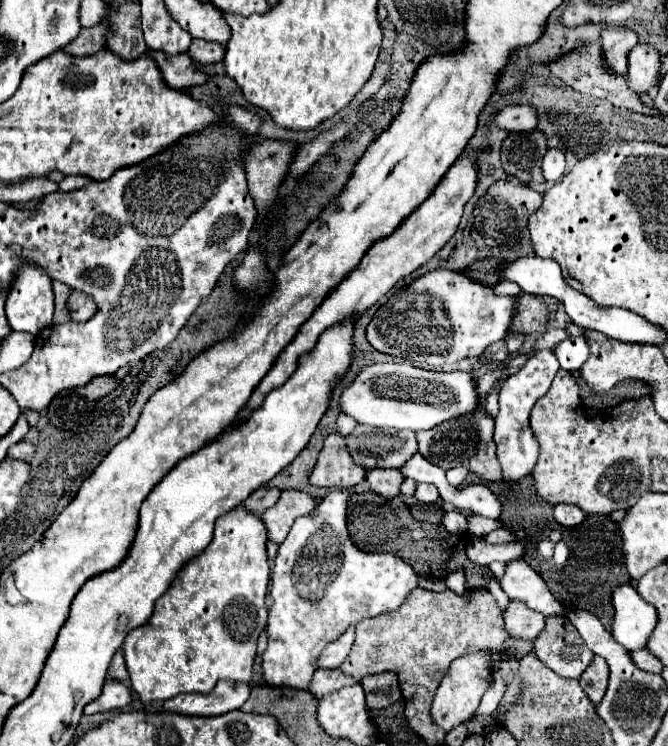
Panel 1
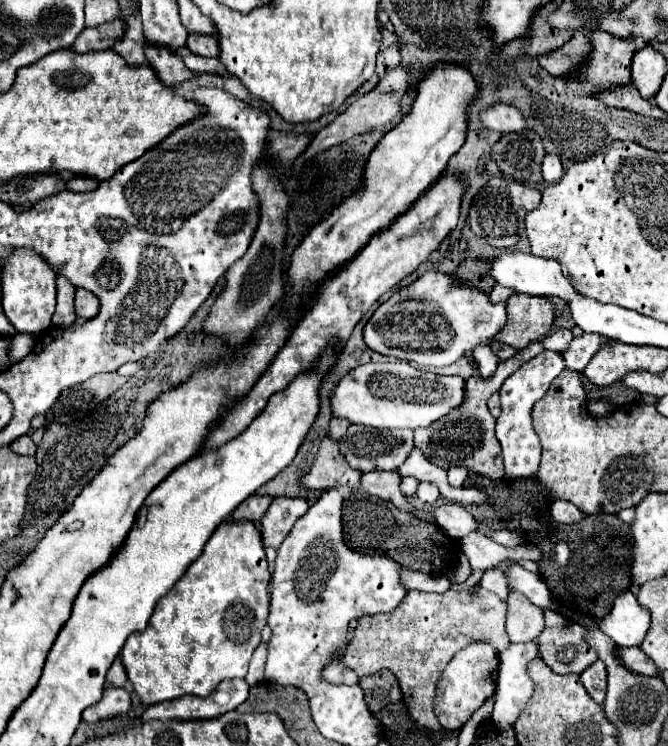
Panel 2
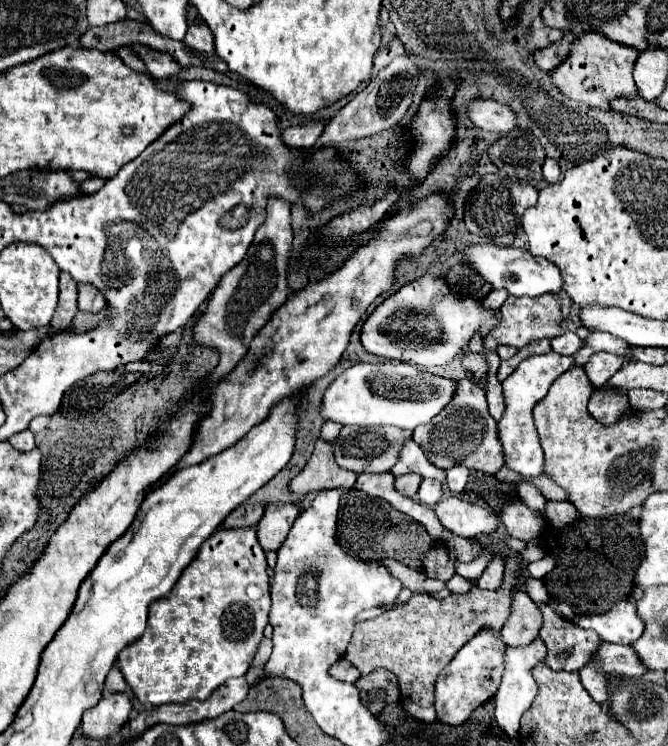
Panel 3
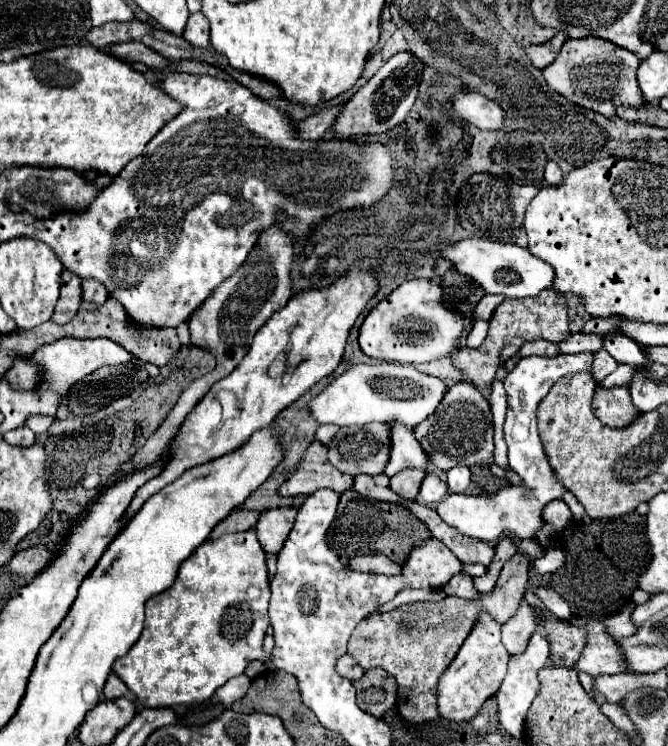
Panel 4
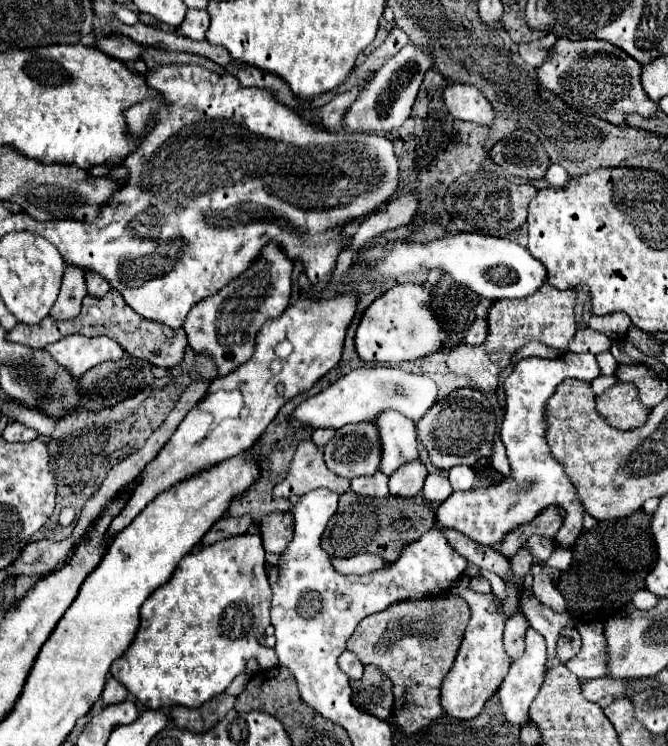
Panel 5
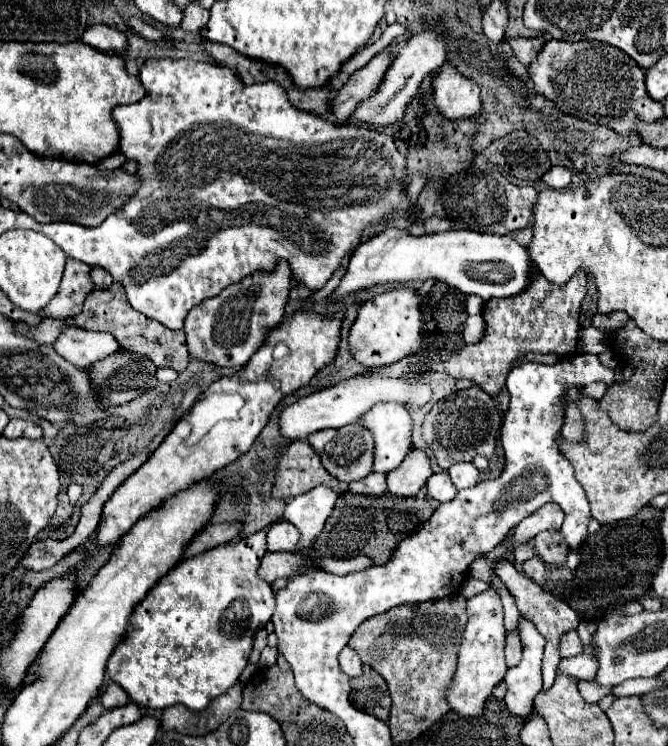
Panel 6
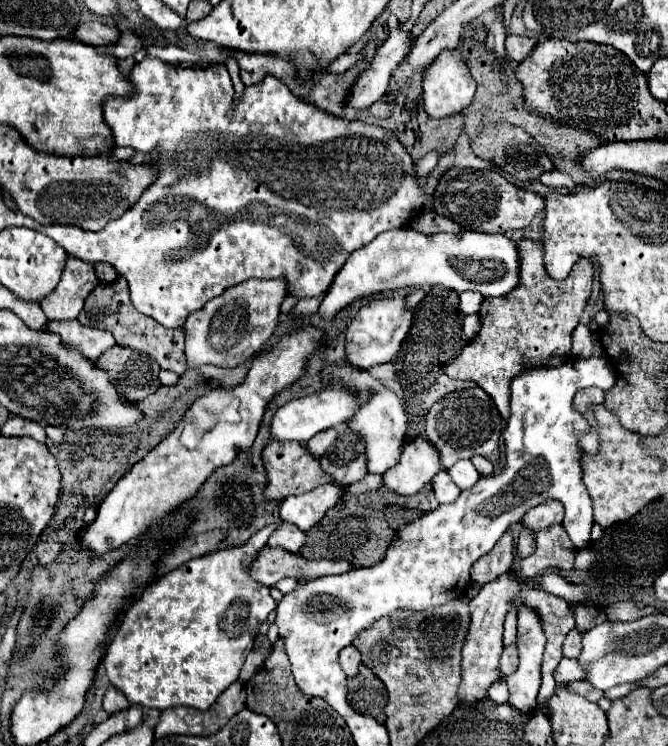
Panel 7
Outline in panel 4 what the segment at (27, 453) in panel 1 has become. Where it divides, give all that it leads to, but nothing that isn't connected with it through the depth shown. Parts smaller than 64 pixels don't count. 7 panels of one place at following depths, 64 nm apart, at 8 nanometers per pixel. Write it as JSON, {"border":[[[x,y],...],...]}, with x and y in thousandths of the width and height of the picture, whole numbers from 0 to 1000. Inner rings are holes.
{"border":[[[36,571],[36,574],[24,574],[18,579],[9,579],[6,590],[21,598],[48,598],[54,592],[54,582],[42,571]]]}

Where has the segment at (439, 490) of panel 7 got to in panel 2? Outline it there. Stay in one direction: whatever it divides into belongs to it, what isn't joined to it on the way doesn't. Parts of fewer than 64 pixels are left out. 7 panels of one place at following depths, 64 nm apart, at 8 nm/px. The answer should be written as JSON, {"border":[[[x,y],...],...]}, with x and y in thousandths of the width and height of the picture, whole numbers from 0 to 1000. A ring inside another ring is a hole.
{"border":[[[629,646],[623,665],[638,678],[647,678],[653,670],[659,670],[659,660],[656,660],[653,649],[647,649],[647,646]]]}

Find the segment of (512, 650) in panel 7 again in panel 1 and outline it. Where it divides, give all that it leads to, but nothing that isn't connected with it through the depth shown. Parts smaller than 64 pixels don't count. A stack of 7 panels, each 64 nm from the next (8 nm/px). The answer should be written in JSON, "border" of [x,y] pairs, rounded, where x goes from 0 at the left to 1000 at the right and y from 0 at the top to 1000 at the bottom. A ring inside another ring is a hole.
{"border":[[[763,804],[754,831],[760,850],[778,853],[778,858],[802,858],[802,853],[814,845],[814,826],[808,826],[808,820],[796,820],[787,810],[772,804]]]}

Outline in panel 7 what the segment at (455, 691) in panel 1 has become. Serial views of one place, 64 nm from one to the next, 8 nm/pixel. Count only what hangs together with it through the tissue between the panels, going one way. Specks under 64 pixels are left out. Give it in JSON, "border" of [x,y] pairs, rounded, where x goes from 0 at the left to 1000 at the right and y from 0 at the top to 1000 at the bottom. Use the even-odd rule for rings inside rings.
{"border":[[[749,769],[740,780],[725,783],[713,802],[704,804],[704,847],[698,853],[692,869],[692,917],[689,917],[689,938],[695,944],[707,944],[728,933],[728,925],[737,914],[749,909],[746,885],[751,877],[751,836],[763,818],[763,810],[772,807],[772,788],[778,788],[778,772],[766,777],[760,769]]]}

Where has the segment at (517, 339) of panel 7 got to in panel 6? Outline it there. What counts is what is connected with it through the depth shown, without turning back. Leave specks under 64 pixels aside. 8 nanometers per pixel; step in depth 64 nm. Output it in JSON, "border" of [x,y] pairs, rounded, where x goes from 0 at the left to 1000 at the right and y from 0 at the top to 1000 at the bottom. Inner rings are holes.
{"border":[[[802,359],[802,375],[796,375],[796,381],[790,386],[784,386],[784,391],[778,391],[778,397],[766,397],[766,399],[754,399],[754,402],[731,402],[725,408],[722,426],[728,432],[728,440],[725,440],[722,456],[716,461],[692,466],[686,475],[677,475],[677,480],[665,491],[668,499],[680,507],[701,507],[701,509],[713,512],[713,517],[719,517],[728,528],[734,528],[737,534],[746,534],[749,523],[757,517],[760,499],[769,493],[769,488],[781,477],[832,475],[832,477],[844,480],[850,475],[859,475],[865,440],[868,440],[865,424],[868,424],[868,410],[877,397],[877,389],[880,389],[880,370],[874,370],[874,365],[862,365],[862,370],[856,370],[856,375],[850,375],[850,381],[835,383],[835,381],[826,381],[823,375],[817,375],[814,370],[808,370],[808,362]]]}

